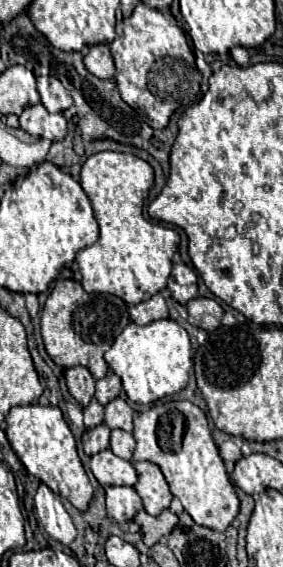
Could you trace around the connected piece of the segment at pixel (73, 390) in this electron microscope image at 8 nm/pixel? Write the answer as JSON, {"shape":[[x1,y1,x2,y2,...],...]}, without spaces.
{"shape":[[71,367,65,371,65,383,69,393,85,407,89,405,95,393,95,379,91,377,87,367]]}

